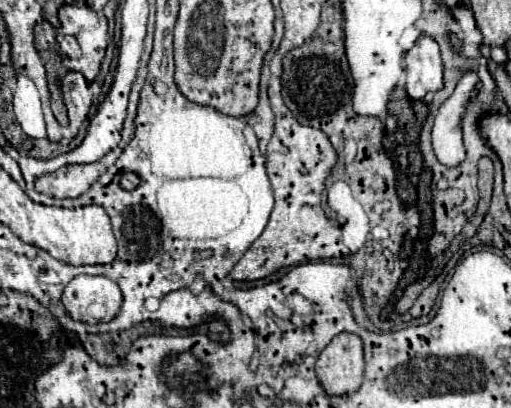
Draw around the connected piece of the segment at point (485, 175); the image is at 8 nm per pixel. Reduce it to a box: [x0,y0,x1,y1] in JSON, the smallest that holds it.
[478,157,494,203]

